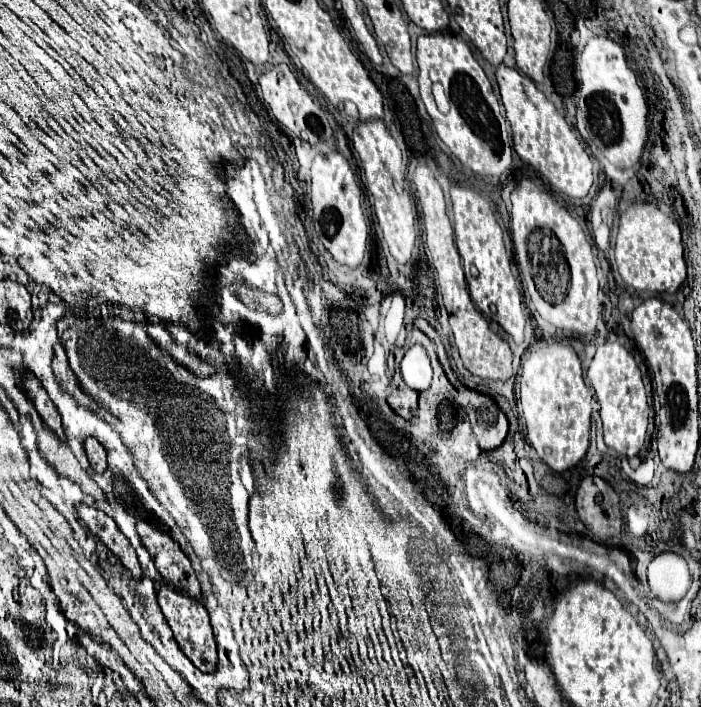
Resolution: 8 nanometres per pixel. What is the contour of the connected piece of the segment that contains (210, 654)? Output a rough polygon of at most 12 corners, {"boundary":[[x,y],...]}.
{"boundary":[[156,584],[182,652],[214,672],[218,650],[210,616],[198,600]]}

